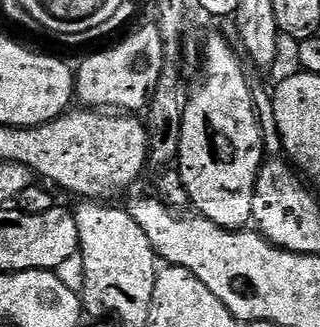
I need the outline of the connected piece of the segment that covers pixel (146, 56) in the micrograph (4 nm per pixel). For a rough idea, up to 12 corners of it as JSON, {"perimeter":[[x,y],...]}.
{"perimeter":[[156,23],[76,69],[91,108],[139,112],[164,68]]}

